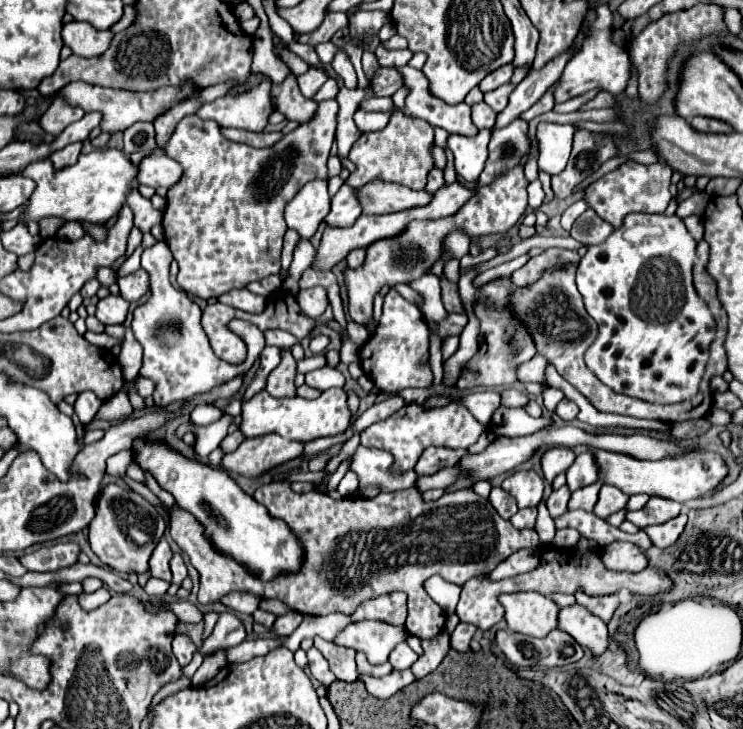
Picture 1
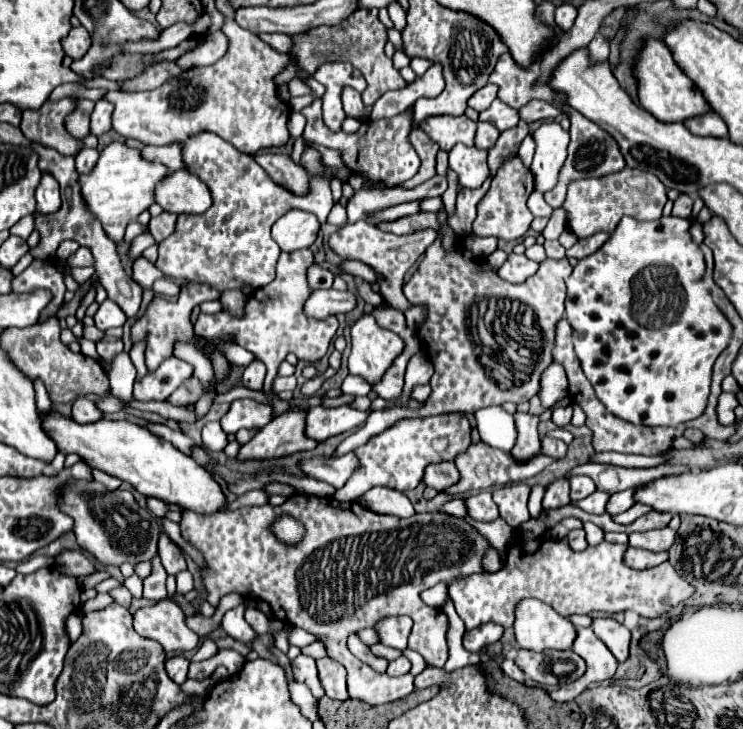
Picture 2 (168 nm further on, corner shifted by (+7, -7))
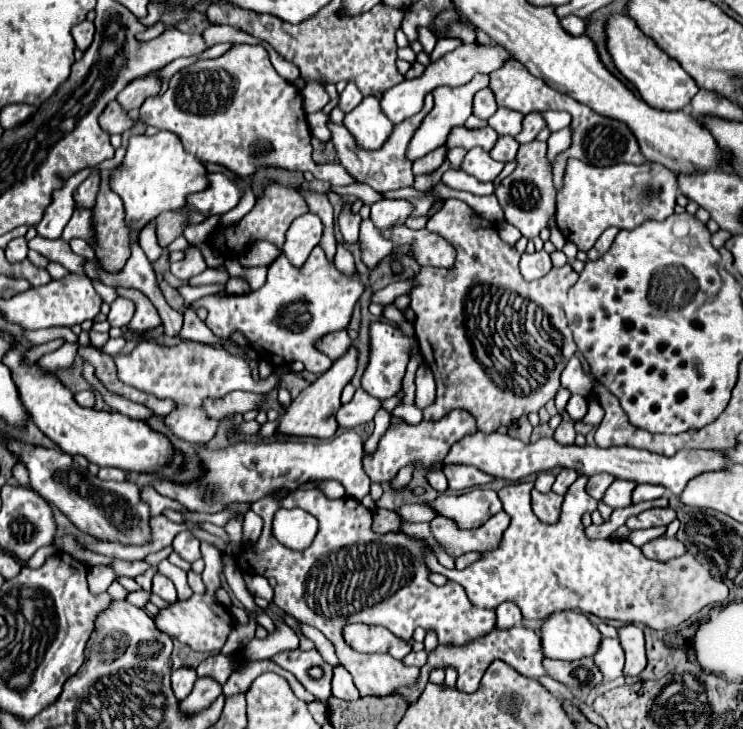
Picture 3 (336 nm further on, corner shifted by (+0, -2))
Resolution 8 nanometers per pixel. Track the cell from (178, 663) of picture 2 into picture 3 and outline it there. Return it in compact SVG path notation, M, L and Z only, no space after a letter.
M189 666L177 668L177 670L173 672L173 676L171 676L171 686L173 686L175 696L177 696L179 700L183 700L183 698L191 692L195 680L197 680L195 668L189 668Z

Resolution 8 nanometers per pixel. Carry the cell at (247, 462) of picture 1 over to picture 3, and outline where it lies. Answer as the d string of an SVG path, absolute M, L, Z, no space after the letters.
M351 348L343 358L335 360L333 366L311 386L307 386L279 416L279 426L277 434L285 436L303 436L303 438L331 438L337 432L337 422L335 422L335 412L341 406L341 390L343 386L353 378L355 374L355 364L357 364L357 352Z

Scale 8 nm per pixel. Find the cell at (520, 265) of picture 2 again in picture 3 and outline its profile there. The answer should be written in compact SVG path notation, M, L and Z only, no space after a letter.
M545 250L533 252L533 254L523 254L521 256L521 274L525 280L537 280L541 276L545 276L551 268L551 258Z

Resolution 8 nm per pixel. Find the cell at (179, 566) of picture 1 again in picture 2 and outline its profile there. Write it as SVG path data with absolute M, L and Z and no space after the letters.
M166 531L160 533L158 557L160 557L160 561L162 561L162 565L164 565L168 575L176 575L176 573L186 569L186 559L184 559L180 547L166 535Z

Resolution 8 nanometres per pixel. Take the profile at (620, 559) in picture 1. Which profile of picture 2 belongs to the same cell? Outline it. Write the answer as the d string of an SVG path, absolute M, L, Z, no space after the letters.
M628 547L626 551L626 557L624 557L626 565L630 565L632 569L650 569L650 567L656 567L664 561L668 561L668 553L662 551L662 553L654 553L654 551L646 551L646 549L634 549L634 547Z

